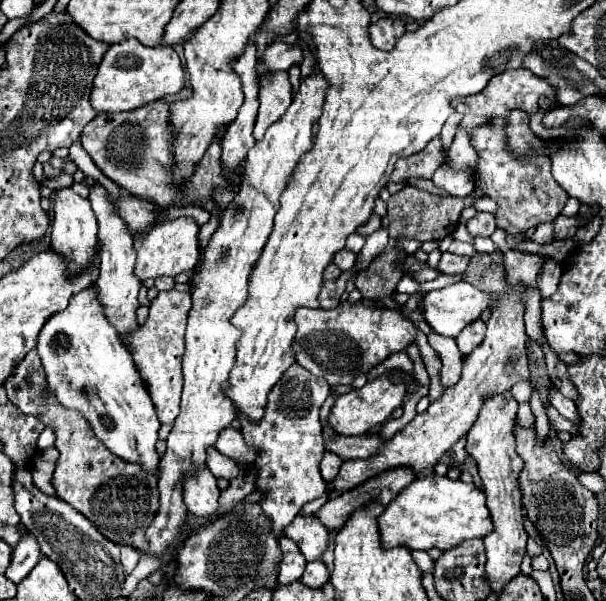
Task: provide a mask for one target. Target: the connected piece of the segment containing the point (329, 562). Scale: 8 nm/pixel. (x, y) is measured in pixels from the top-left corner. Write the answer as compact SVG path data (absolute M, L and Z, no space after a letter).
M335 529L329 532L329 547L328 549L324 552L322 560L326 564L330 575L332 574L334 570L334 539L335 535L338 533L339 529Z

